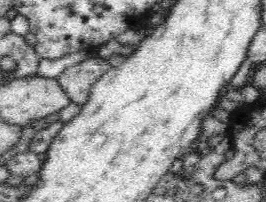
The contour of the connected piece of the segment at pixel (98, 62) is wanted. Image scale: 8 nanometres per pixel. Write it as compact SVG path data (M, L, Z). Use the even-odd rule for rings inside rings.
M96 55L86 58L78 65L68 67L58 75L57 80L72 102L83 104L87 102L94 82L110 68L112 66L108 60Z

